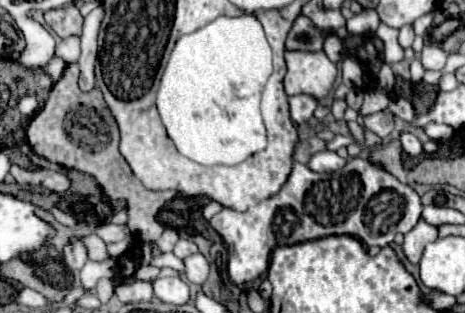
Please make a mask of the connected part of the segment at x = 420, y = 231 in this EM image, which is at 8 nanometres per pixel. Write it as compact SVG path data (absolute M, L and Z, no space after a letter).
M424 218L418 220L418 224L404 236L404 254L412 264L420 262L420 256L424 252L424 246L428 242L434 242L438 238L438 228L428 224Z

